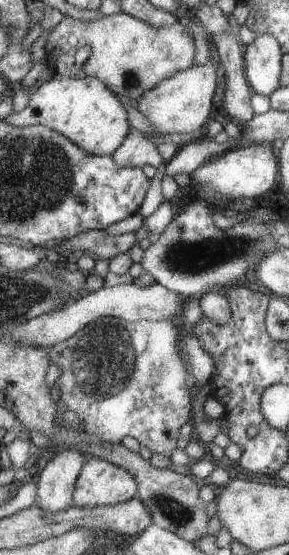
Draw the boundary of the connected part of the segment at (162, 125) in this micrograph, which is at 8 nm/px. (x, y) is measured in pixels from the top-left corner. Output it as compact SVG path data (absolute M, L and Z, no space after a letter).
M211 63L201 66L192 66L167 78L161 84L151 88L137 100L137 110L155 124L162 134L188 134L204 131L209 116L215 108L215 94L219 88L217 68Z

